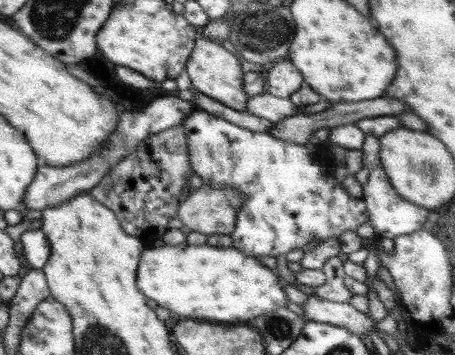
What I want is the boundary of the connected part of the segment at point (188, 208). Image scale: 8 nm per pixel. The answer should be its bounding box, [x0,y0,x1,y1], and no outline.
[175,187,242,236]

